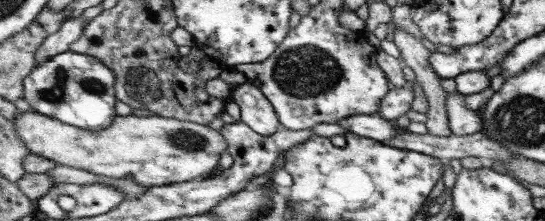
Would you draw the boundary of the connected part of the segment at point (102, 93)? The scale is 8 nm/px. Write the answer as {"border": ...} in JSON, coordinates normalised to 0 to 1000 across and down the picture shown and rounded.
{"border":[[[119,231],[57,312],[40,357],[40,439],[68,511],[160,593],[200,575],[211,529],[209,348],[182,267]]]}

